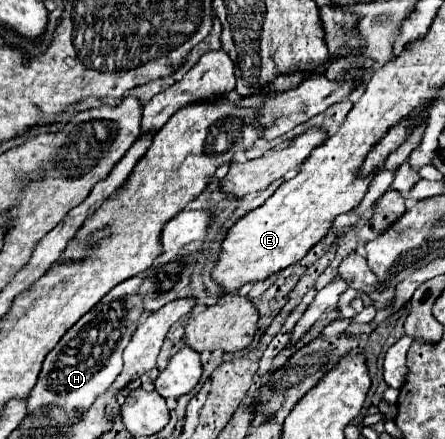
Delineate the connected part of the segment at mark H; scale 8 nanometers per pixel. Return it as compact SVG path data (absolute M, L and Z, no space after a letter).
M131 277L113 287L89 313L85 313L49 351L35 387L29 393L27 411L33 413L43 405L59 405L67 413L85 411L95 397L105 393L123 367L121 353L131 341L133 331L143 317L143 299L137 295L141 277Z

